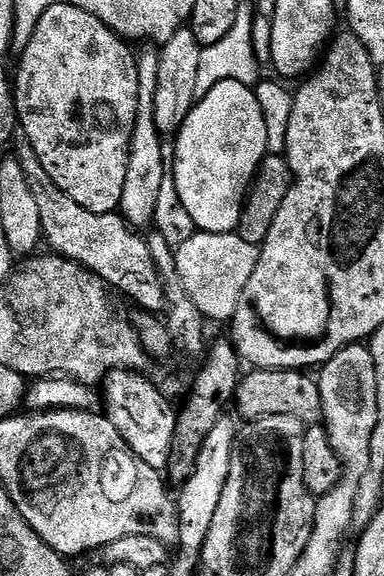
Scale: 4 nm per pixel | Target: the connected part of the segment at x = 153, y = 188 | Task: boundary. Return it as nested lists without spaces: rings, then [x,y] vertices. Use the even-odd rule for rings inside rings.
[[[154,48],[147,49],[137,57],[137,79],[139,80],[139,102],[137,103],[137,119],[131,136],[129,147],[129,171],[125,171],[125,191],[119,193],[118,212],[126,219],[127,224],[136,231],[143,231],[146,225],[150,226],[157,211],[157,195],[161,195],[161,183],[169,180],[169,161],[163,158],[164,138],[157,131],[153,119],[153,99],[157,95],[157,71],[159,70],[159,53]]]

